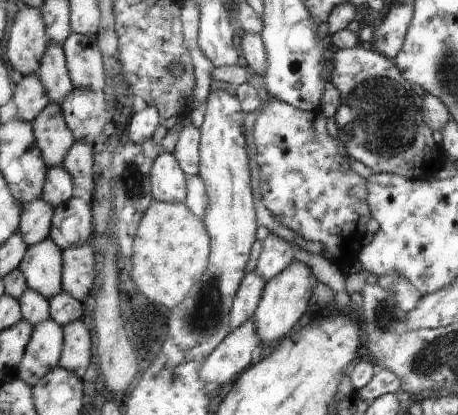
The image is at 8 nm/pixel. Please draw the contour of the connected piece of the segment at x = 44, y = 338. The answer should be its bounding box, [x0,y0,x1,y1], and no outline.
[18,318,64,387]

